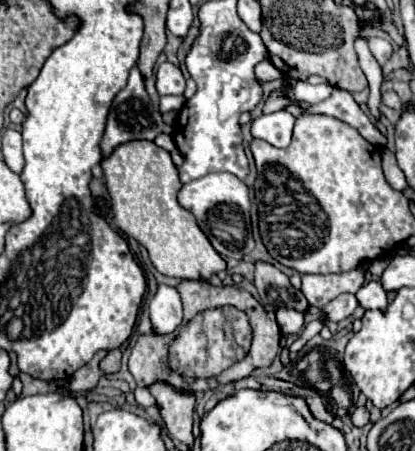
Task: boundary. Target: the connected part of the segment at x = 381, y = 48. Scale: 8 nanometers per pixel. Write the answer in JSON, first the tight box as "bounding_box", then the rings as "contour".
{"bounding_box":[369,37,393,65],"contour":[[[371,37],[369,39],[369,49],[381,65],[385,65],[385,61],[391,57],[391,51],[393,51],[391,43],[387,39],[381,39],[381,37]]]}

